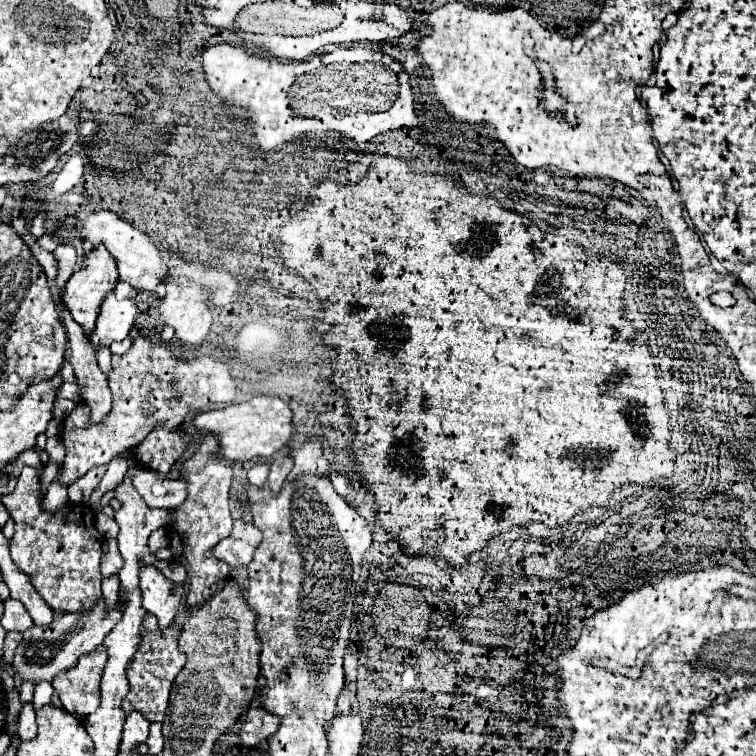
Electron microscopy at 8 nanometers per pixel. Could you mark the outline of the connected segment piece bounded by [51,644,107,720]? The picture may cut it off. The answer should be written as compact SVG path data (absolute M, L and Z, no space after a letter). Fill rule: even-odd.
M99 644L91 654L81 656L71 670L59 672L51 680L51 686L61 696L65 712L83 720L97 710L101 696L99 682L105 662L107 662L107 652L105 646Z

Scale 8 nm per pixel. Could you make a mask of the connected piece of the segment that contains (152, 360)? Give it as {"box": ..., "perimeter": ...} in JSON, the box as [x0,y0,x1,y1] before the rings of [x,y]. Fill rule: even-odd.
{"box":[59,336,235,486],"perimeter":[[[147,336],[135,338],[127,354],[113,356],[111,366],[111,412],[99,424],[93,424],[89,406],[81,402],[63,422],[59,436],[65,446],[65,462],[61,470],[61,482],[65,486],[71,486],[85,476],[91,466],[109,464],[113,456],[135,448],[157,424],[175,430],[191,412],[199,414],[213,404],[229,404],[235,398],[235,380],[225,362],[219,362],[213,356],[183,360],[173,356],[165,344],[153,342]]]}

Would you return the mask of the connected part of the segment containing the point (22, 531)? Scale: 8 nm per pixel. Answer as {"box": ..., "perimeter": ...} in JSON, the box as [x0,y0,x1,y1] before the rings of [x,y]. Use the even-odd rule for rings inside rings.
{"box":[1,468,101,612],"perimeter":[[[25,468],[21,470],[19,482],[15,490],[1,498],[5,504],[11,520],[15,522],[15,536],[11,540],[11,558],[13,562],[31,578],[37,592],[45,598],[45,602],[53,610],[63,612],[77,612],[81,608],[91,608],[95,600],[101,596],[101,572],[99,572],[99,560],[101,560],[101,534],[95,528],[95,514],[87,506],[73,506],[65,504],[63,510],[57,514],[43,510],[43,494],[41,494],[41,474],[37,470]]]}

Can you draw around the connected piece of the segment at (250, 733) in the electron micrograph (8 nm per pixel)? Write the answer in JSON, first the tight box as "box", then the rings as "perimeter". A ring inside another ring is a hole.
{"box":[239,706,279,746],"perimeter":[[[251,706],[245,716],[251,716],[251,720],[241,722],[243,728],[239,732],[239,738],[245,746],[255,746],[261,740],[267,740],[279,726],[279,718],[261,706]]]}

